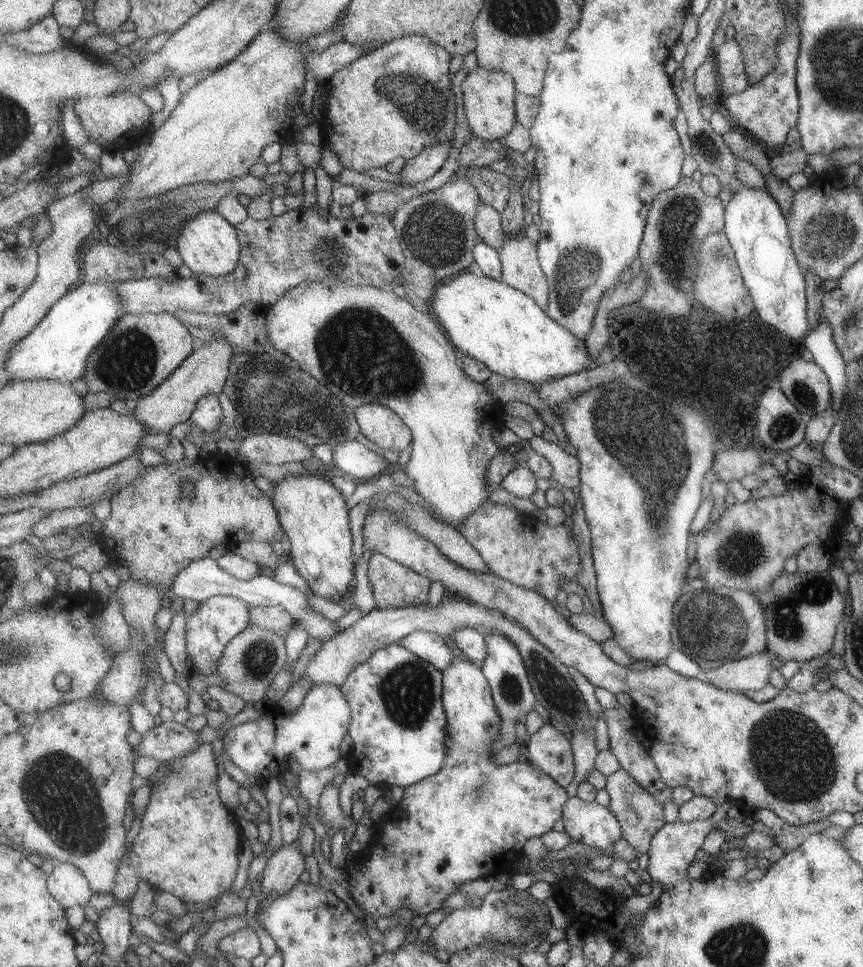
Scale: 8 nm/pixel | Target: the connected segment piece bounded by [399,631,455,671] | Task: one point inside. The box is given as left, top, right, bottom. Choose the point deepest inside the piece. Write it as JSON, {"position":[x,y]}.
{"position":[432,647]}

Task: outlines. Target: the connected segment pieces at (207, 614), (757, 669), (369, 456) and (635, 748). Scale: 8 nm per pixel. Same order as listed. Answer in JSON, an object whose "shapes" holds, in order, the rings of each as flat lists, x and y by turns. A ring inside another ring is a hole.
{"shapes":[[[217,595,199,603,198,609,187,619,188,658,195,674,217,674,218,662,227,645,250,624,250,604,231,595]],[[763,650,736,661,721,663,713,669,707,669,704,676,707,683,724,691,738,693,758,691,767,684,767,676,774,669,771,662,766,650]],[[347,441,336,444,333,464,355,481,372,482,387,468,387,460,363,442]],[[617,704,613,708,602,711,602,715,604,716,607,729,608,750,618,760,619,766,630,776,633,782,639,783,643,788,651,792,658,803,671,800,672,789,663,782,653,764,650,754,639,744,638,738,633,734,633,721,629,713,621,705]]]}

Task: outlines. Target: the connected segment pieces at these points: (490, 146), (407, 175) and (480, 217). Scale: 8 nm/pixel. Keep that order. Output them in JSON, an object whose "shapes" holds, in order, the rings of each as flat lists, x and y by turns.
{"shapes":[[[471,135,466,146,461,148,459,164,467,168,484,166,492,168,495,161,508,160,508,148,503,145,502,141,502,139,488,141]],[[451,141,426,148,414,159,406,160,400,175,401,186,410,186,429,180,435,176,447,162,451,150]],[[480,203,476,216,476,229,482,240,498,251,507,242,508,234,502,225,502,213,491,205]]]}

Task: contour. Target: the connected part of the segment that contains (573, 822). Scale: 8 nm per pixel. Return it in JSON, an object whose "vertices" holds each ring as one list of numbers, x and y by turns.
{"vertices":[[571,797,563,807,563,828,570,840,600,847,620,837,619,823,607,806]]}

